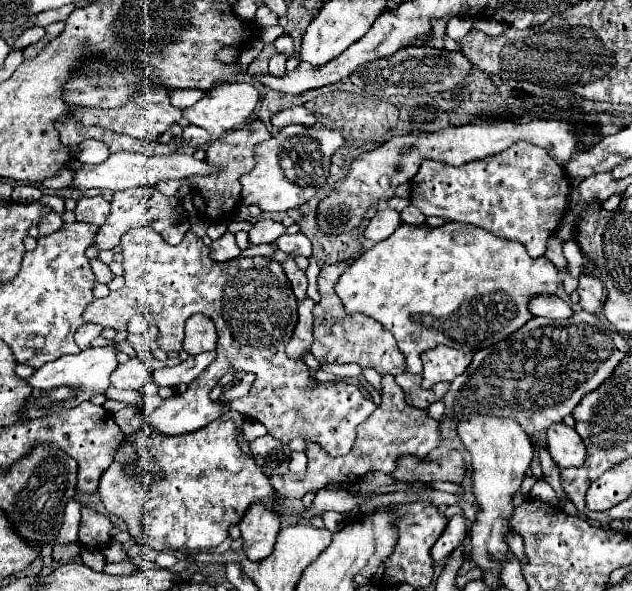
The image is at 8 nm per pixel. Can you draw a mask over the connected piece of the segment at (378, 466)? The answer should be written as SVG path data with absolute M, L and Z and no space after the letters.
M383 377L383 397L377 409L363 421L357 429L357 439L349 455L345 457L331 457L323 455L323 451L315 443L307 443L307 471L305 473L287 473L281 477L271 477L275 491L285 499L301 499L309 491L319 491L329 483L355 483L369 471L393 473L395 461L405 455L417 455L425 459L429 451L439 447L441 443L441 429L439 421L427 415L427 411L419 411L407 405L403 389L393 381L393 377Z

